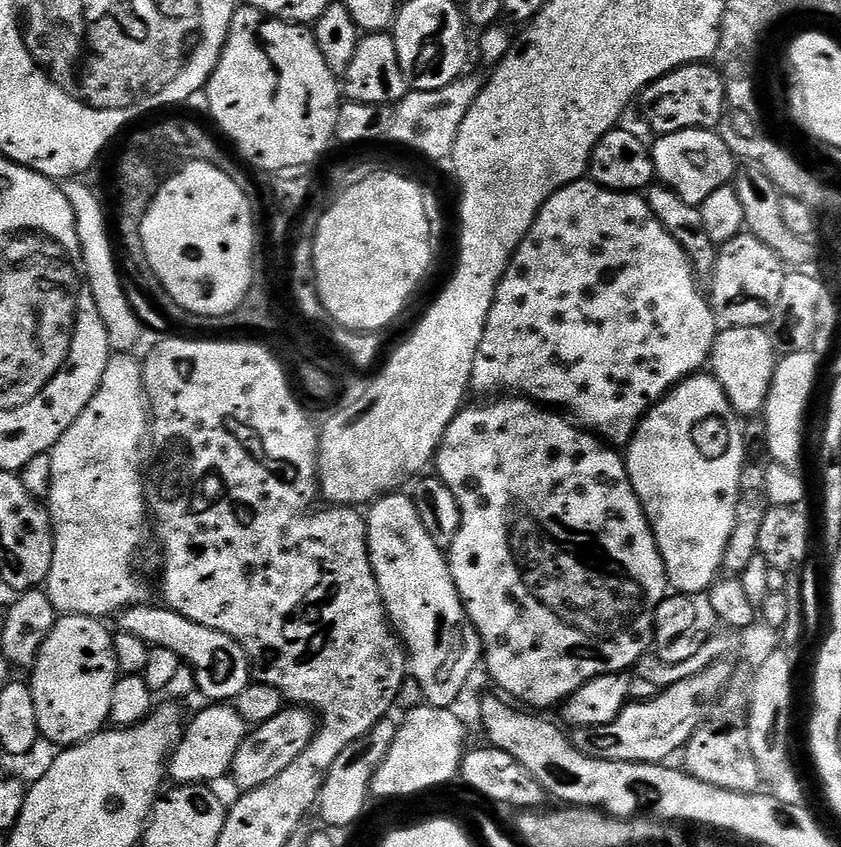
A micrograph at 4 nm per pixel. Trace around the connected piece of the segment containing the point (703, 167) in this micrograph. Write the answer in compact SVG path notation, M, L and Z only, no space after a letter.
M687 128L678 130L674 134L657 135L655 139L656 141L651 141L650 144L652 165L656 171L655 179L663 187L674 190L674 194L678 194L678 198L682 198L682 202L687 204L699 206L702 202L706 202L706 198L710 198L710 194L714 194L714 190L725 187L738 171L738 160L727 148L719 131L711 128Z

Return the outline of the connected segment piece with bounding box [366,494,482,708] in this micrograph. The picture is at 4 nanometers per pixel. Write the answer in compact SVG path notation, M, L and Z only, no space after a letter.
M389 494L380 497L367 509L366 519L370 562L376 575L380 597L384 599L384 611L410 657L410 675L416 679L418 686L422 686L422 694L427 703L433 704L435 708L452 708L455 700L463 694L472 671L479 664L481 667L482 645L452 580L445 549L438 547L434 538L426 534L426 526L422 526L422 518L418 518L418 510L411 495Z

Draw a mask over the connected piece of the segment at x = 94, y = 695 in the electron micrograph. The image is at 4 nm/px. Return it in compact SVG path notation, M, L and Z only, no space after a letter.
M61 615L50 630L46 642L36 655L36 662L30 669L30 687L34 694L34 710L38 710L38 730L41 737L56 746L80 744L96 732L105 731L109 723L110 698L114 686L121 675L118 662L114 658L113 633L108 632L107 623L94 616Z

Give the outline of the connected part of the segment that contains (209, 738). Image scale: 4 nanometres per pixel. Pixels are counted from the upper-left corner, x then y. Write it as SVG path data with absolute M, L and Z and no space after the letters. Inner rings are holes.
M212 702L192 721L187 721L182 735L169 759L167 775L177 785L189 782L216 782L220 772L231 773L232 763L246 735L246 721L236 713L235 707L224 702Z

